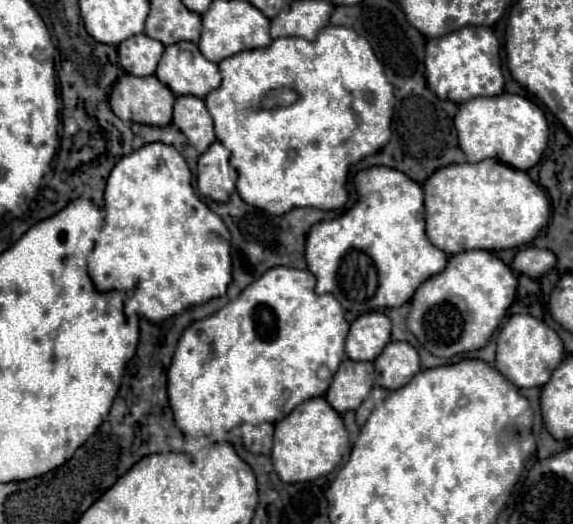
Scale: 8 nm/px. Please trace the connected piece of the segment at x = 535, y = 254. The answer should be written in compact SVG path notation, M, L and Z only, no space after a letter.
M526 247L520 249L512 261L512 269L516 273L528 275L530 279L540 279L544 273L554 269L556 257L548 249L538 249L538 247Z

